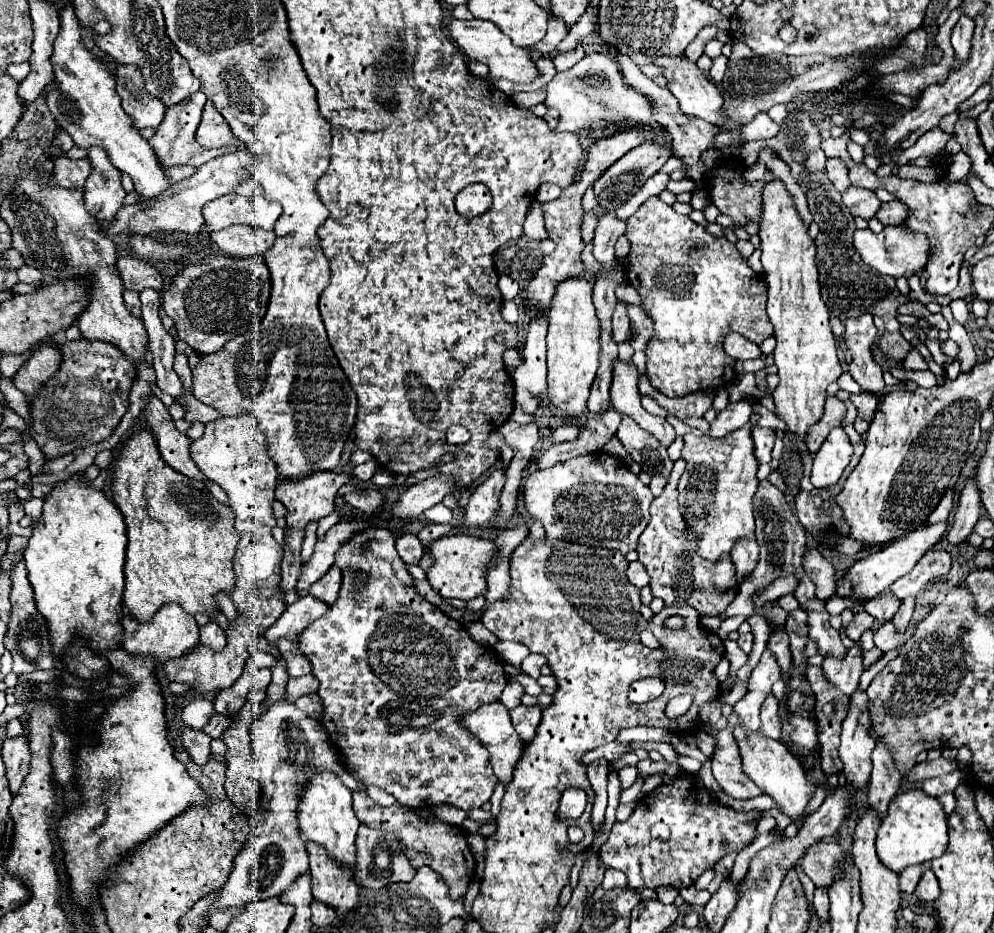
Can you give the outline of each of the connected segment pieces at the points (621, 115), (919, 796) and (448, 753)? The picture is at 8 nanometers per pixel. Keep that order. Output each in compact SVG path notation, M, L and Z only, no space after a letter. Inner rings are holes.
M606 54L584 56L574 68L556 74L554 80L546 86L546 90L548 90L548 96L544 104L560 112L560 122L556 126L556 132L602 130L608 136L618 128L646 126L646 128L652 128L654 134L664 144L670 144L668 132L664 132L664 128L652 120L648 100L624 82L618 70L618 62L614 62Z
M908 790L904 794L898 794L890 802L888 814L882 820L882 826L878 830L876 852L878 852L878 858L890 870L900 874L908 866L916 866L938 858L942 852L946 852L946 844L948 844L946 812L938 802L938 798L932 798L922 790Z
M368 528L362 534L356 534L350 542L346 542L338 552L336 552L336 564L342 568L342 588L338 594L338 600L334 602L334 606L330 606L330 610L318 618L316 622L312 622L304 634L300 634L298 638L298 648L300 652L310 660L312 664L312 674L320 680L320 688L318 688L318 696L322 698L324 704L324 714L322 714L322 724L332 740L332 744L346 756L346 768L350 770L350 774L364 786L378 786L382 790L386 790L388 794L392 794L402 806L410 806L410 808L434 808L438 804L450 804L456 806L464 812L470 812L472 808L480 808L484 802L490 800L492 790L496 786L496 778L494 772L490 768L490 754L488 750L484 750L484 746L480 744L480 740L466 730L462 718L464 714L474 712L478 706L482 704L492 704L498 702L504 686L506 686L506 674L504 674L504 666L502 660L498 660L496 652L474 642L466 628L448 618L444 612L440 612L436 606L432 606L428 600L424 600L422 596L416 594L416 588L412 584L412 576L408 574L408 570L404 568L404 562L400 560L396 548L394 548L396 536L386 530L386 528Z

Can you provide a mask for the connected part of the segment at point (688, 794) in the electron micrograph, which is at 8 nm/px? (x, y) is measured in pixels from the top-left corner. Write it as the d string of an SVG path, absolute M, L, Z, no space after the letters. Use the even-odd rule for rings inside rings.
M676 776L672 784L662 784L650 794L646 794L634 808L632 816L626 822L616 822L612 826L612 832L608 840L600 846L600 860L614 870L620 870L626 874L626 880L632 888L658 888L658 886L672 886L676 890L692 886L700 874L708 868L714 868L714 864L730 852L740 852L746 846L750 846L758 832L756 824L760 820L760 810L752 812L740 812L730 806L724 806L718 802L716 796L712 796L706 786L696 776Z

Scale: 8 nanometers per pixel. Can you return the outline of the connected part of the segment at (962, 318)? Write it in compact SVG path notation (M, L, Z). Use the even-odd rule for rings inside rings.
M954 300L954 302L950 304L950 308L952 308L952 314L954 314L956 322L962 324L962 326L966 326L966 322L968 322L968 314L970 314L966 302L964 302L964 300Z

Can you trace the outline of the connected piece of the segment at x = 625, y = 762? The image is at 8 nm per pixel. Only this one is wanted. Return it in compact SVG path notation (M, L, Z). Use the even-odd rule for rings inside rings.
M624 752L618 760L610 762L610 770L620 770L624 766L634 766L634 764L638 764L638 756L634 752Z

